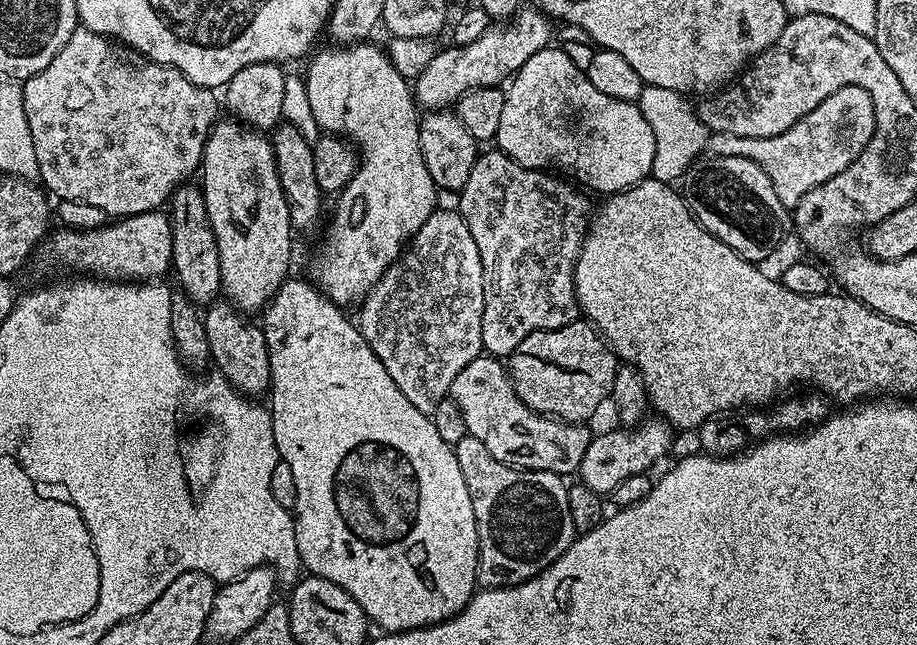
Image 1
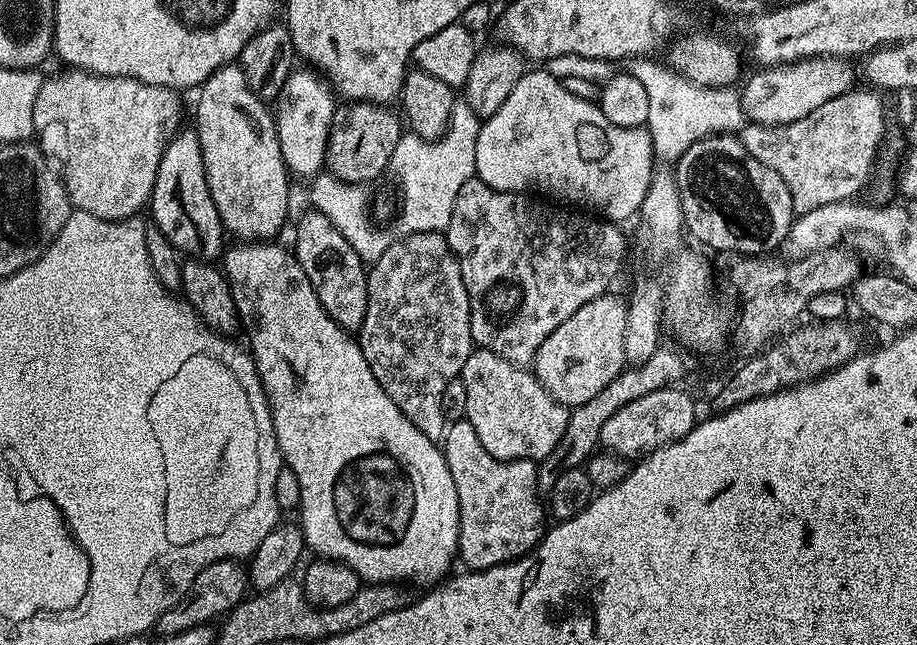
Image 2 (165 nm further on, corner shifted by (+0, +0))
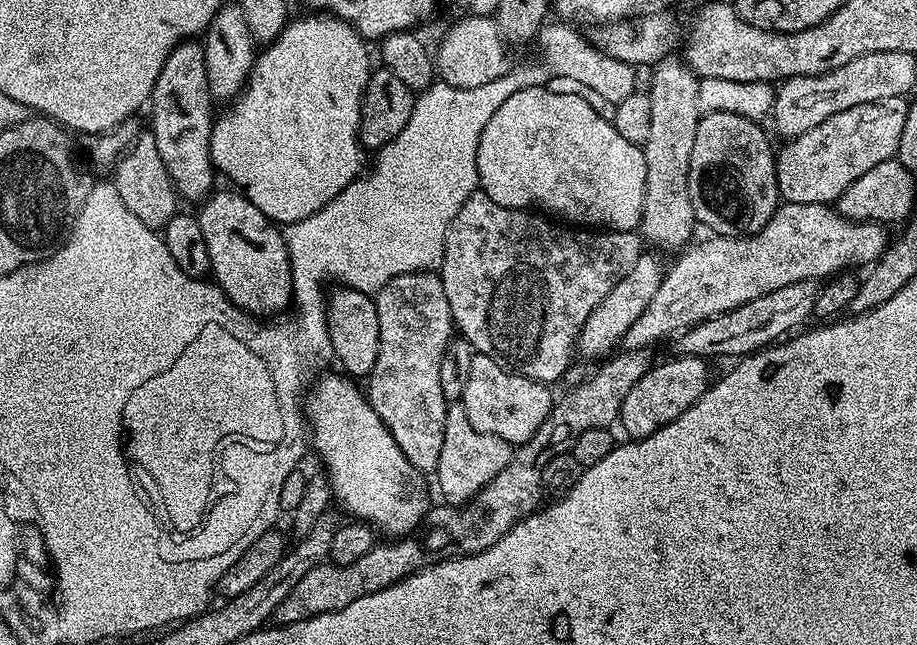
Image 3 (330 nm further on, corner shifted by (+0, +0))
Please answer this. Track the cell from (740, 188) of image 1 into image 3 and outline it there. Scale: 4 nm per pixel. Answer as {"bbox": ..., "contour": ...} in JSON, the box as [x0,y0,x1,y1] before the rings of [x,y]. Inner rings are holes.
{"bbox":[690,112,782,236],"contour":[[[704,112],[698,122],[698,134],[694,134],[694,150],[690,153],[690,202],[694,206],[694,214],[696,215],[697,225],[709,228],[709,233],[717,236],[752,236],[755,232],[760,232],[762,226],[766,226],[766,222],[770,222],[770,218],[780,207],[782,197],[778,190],[778,182],[776,181],[776,158],[774,155],[774,147],[768,141],[768,136],[763,132],[761,125],[757,121],[750,118],[742,118],[742,114],[726,114],[725,112]]]}

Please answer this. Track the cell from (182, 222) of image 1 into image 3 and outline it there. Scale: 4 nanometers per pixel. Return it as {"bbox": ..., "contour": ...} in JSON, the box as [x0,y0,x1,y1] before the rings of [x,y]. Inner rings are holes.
{"bbox":[150,39,214,202],"contour":[[[195,39],[177,44],[164,59],[162,74],[154,82],[150,97],[152,125],[150,131],[156,139],[162,166],[170,174],[170,182],[176,188],[181,201],[200,202],[213,191],[212,176],[212,125],[214,123],[214,101],[208,89],[206,58],[203,43]]]}

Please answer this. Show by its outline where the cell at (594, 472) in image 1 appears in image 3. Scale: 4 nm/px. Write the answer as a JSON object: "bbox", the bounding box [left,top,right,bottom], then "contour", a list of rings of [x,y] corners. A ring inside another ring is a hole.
{"bbox":[618,356,710,440],"contour":[[[672,356],[665,364],[653,363],[648,372],[634,382],[620,407],[618,424],[624,427],[625,437],[634,440],[646,438],[690,410],[710,386],[708,364],[709,361],[702,356]]]}

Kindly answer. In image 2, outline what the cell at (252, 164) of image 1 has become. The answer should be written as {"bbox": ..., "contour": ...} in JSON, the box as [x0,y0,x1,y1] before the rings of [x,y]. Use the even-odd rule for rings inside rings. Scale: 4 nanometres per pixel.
{"bbox":[194,63,289,242],"contour":[[[239,63],[222,65],[198,89],[196,121],[194,127],[202,146],[202,162],[206,166],[206,182],[210,186],[210,198],[218,206],[218,218],[224,223],[229,237],[244,242],[268,242],[280,232],[288,220],[288,171],[289,165],[283,148],[278,142],[276,121],[269,105],[259,100],[248,87],[248,79]]]}

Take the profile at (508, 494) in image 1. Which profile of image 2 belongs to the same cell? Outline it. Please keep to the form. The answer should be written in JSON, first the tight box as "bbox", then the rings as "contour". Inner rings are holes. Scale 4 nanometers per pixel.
{"bbox":[442,419,546,572],"contour":[[[466,419],[454,420],[447,425],[442,441],[446,466],[450,466],[450,478],[454,478],[454,490],[458,490],[460,533],[458,534],[458,560],[469,572],[481,572],[499,564],[528,555],[539,544],[546,531],[546,504],[536,482],[538,471],[534,460],[499,460],[478,442],[474,426]]]}

